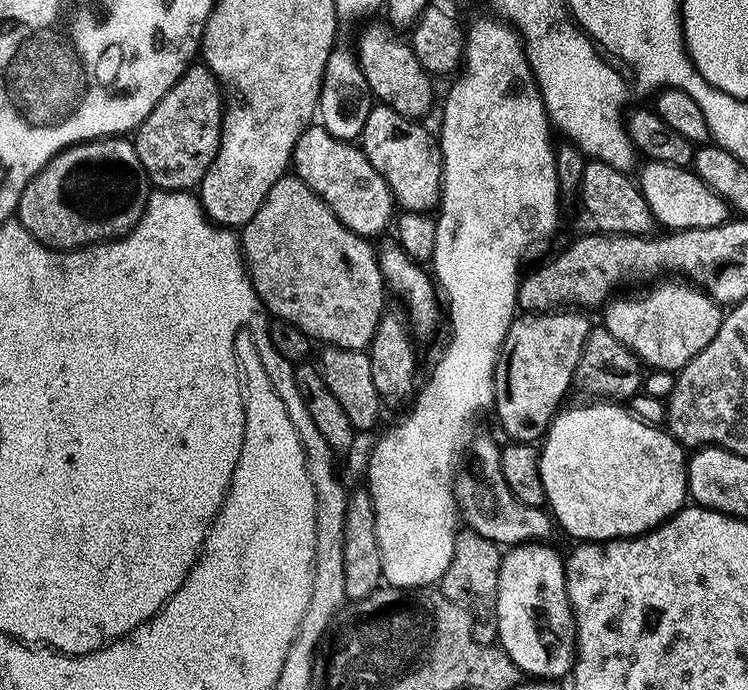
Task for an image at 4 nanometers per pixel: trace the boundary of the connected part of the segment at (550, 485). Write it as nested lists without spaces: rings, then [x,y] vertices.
[[[584,402],[577,408],[565,407],[557,411],[552,417],[552,423],[548,425],[548,431],[542,437],[539,445],[540,454],[540,477],[544,487],[544,499],[555,523],[560,524],[575,539],[580,542],[603,542],[606,540],[627,540],[630,536],[643,536],[646,532],[651,532],[660,524],[665,524],[676,512],[685,507],[689,499],[688,494],[688,462],[686,459],[686,449],[671,436],[663,427],[648,424],[645,420],[639,420],[635,411],[628,412],[623,403],[620,402]]]

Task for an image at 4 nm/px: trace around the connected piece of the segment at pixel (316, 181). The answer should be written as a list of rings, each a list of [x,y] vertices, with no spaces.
[[[309,126],[294,146],[290,168],[351,232],[373,238],[393,223],[394,201],[388,183],[355,143],[334,138],[325,128]]]

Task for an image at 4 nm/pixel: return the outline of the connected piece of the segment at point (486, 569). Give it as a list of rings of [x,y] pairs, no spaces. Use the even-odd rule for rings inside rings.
[[[471,530],[457,531],[454,542],[454,554],[450,566],[446,566],[444,576],[438,582],[439,591],[444,593],[450,602],[460,604],[472,615],[474,638],[483,644],[496,644],[496,591],[500,573],[501,549],[494,542],[482,538],[482,534]]]

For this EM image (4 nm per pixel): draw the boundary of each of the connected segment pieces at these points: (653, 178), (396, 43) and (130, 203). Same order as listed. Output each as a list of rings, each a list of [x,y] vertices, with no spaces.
[[[644,162],[640,168],[638,187],[646,206],[654,214],[657,225],[668,230],[681,228],[709,228],[718,226],[729,219],[728,203],[718,194],[714,194],[703,182],[697,178],[695,172],[688,168],[670,166],[666,162]]]
[[[372,24],[360,36],[354,55],[368,83],[369,93],[379,103],[398,110],[398,114],[419,121],[432,108],[432,84],[429,73],[418,62],[411,43],[399,40],[391,27]]]
[[[109,136],[99,140],[83,140],[81,144],[72,144],[60,151],[24,187],[14,216],[46,248],[87,248],[90,244],[120,239],[140,221],[146,203],[144,188],[146,189],[146,184],[131,139]]]

